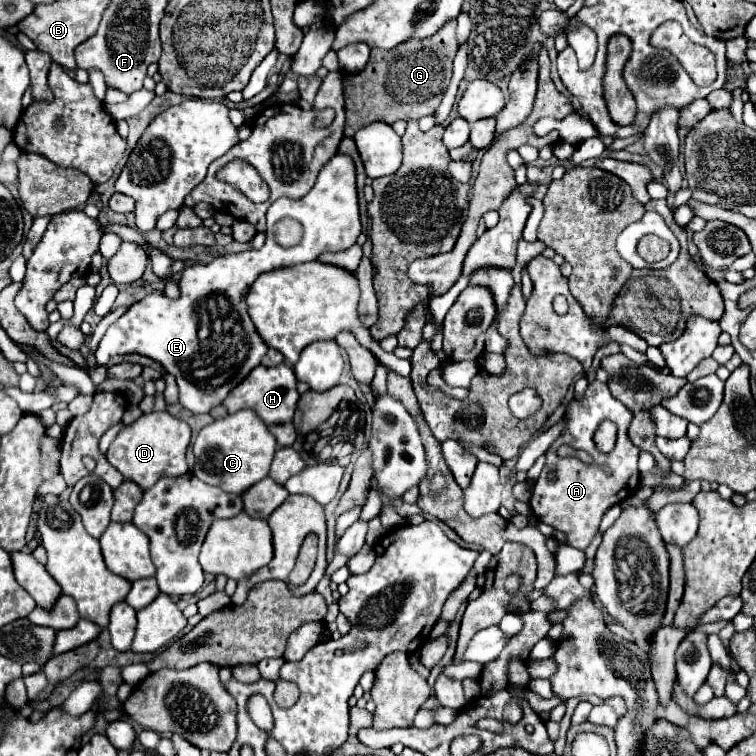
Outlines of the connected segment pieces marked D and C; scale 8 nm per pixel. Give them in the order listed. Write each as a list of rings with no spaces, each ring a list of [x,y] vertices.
[[[149,412],[117,434],[107,450],[107,460],[123,474],[125,480],[131,480],[147,490],[161,476],[183,476],[189,470],[185,462],[185,450],[189,446],[189,440],[191,428],[187,422],[171,416],[169,412]]]
[[[235,412],[221,420],[205,426],[193,444],[195,468],[193,474],[213,486],[223,488],[225,492],[243,494],[253,484],[263,480],[269,474],[273,454],[277,450],[275,438],[269,434],[267,426],[253,412]]]

